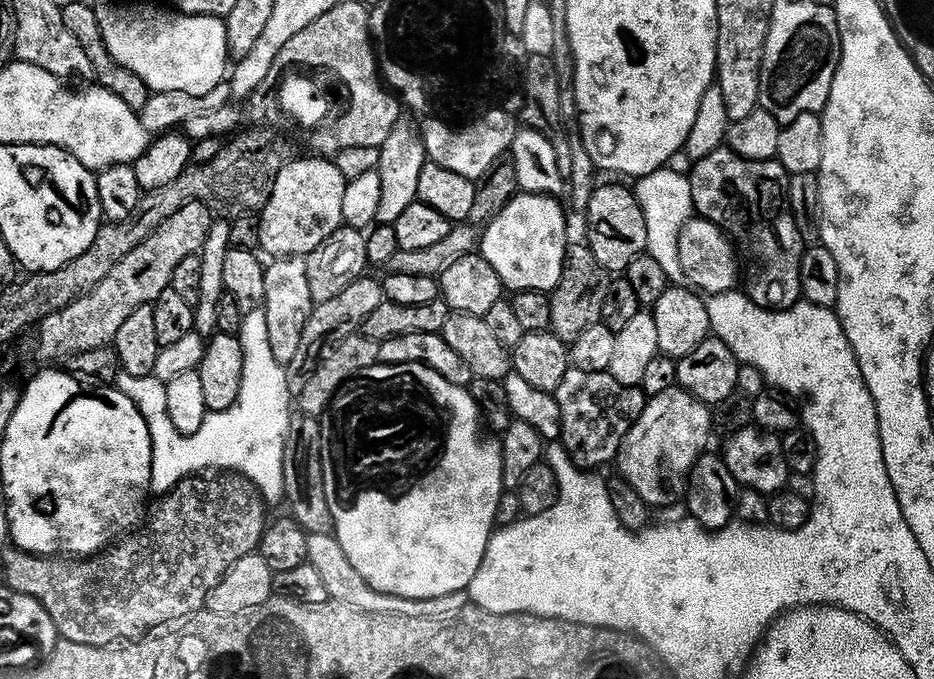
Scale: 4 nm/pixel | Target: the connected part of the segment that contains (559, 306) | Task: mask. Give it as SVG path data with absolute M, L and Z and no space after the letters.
M569 243L562 270L562 282L558 282L556 291L550 296L552 302L551 331L556 333L556 337L565 342L571 342L577 340L590 326L601 323L609 287L609 273L604 271L598 258L594 258L587 243Z

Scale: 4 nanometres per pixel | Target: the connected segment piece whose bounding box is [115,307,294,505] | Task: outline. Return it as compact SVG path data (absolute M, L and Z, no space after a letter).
M263 307L243 317L239 338L244 351L242 390L238 402L225 412L209 412L202 426L192 435L177 430L166 406L167 383L155 375L131 376L121 371L115 387L130 397L142 414L152 439L152 486L156 494L171 492L180 481L200 474L209 464L212 468L233 468L254 485L269 505L285 503L284 499L284 451L286 434L294 415L294 394L288 388L285 365L274 358L270 346L270 333L266 326Z

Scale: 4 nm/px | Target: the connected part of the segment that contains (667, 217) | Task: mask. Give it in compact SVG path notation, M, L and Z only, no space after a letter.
M665 166L659 172L639 177L635 181L634 191L646 218L647 255L652 256L662 270L666 270L669 281L680 282L684 280L684 271L678 262L678 238L693 211L692 181L685 173L683 176L672 170Z

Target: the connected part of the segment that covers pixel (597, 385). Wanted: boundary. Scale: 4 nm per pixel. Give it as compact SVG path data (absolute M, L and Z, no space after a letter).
M575 366L569 367L554 395L562 410L560 440L577 468L585 470L599 469L599 464L613 463L619 457L622 442L646 403L642 387L618 382L611 371L587 372Z

